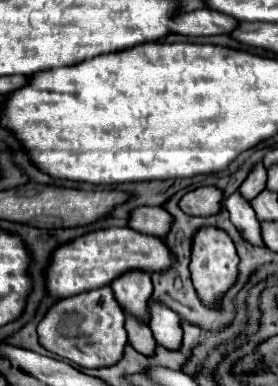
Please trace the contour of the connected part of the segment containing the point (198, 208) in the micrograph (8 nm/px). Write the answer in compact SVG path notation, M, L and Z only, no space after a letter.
M202 186L186 192L180 198L178 206L182 212L190 216L212 216L220 210L220 202L222 202L222 192L218 188Z

